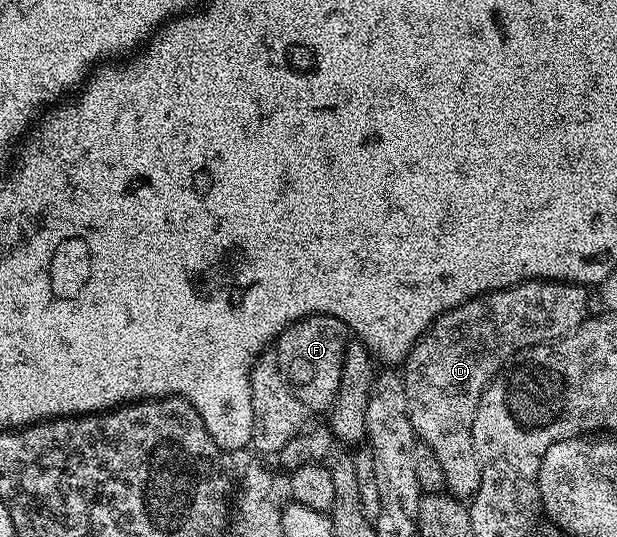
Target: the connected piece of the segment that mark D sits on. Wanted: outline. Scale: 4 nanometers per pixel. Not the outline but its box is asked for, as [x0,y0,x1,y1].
[402,280,590,501]

